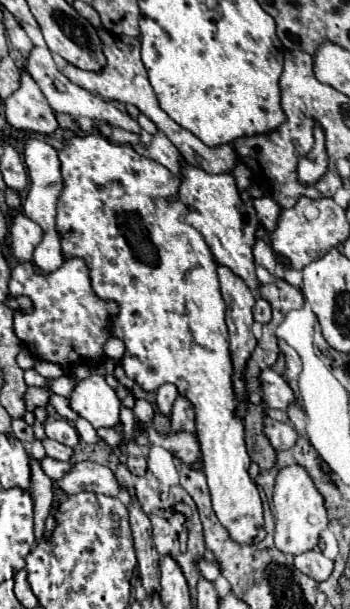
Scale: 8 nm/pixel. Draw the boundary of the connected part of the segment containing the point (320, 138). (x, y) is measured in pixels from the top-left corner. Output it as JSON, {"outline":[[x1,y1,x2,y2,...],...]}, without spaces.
{"outline":[[318,123,314,125,314,137,316,137,316,143,312,151,304,155,298,163,298,181,302,185,314,185,316,181,320,181,322,175,328,173,328,153,324,143,324,133]]}

